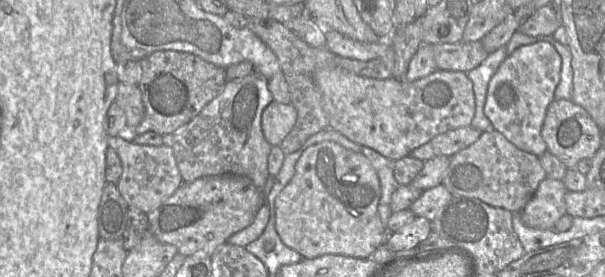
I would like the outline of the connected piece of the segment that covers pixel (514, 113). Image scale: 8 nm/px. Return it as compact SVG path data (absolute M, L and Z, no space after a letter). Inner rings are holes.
M546 41L517 48L507 56L491 78L484 113L494 129L518 149L540 158L548 149L542 138L542 126L555 90L561 79L562 59L555 47Z

